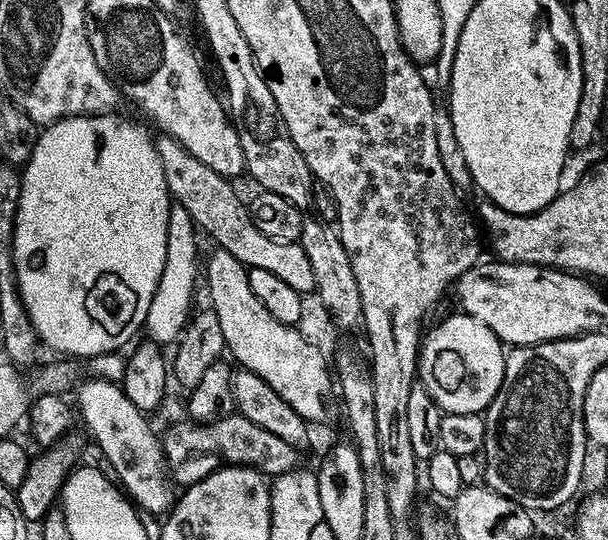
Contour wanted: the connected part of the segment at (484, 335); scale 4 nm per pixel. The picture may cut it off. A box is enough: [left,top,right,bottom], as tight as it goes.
[418,313,505,415]

